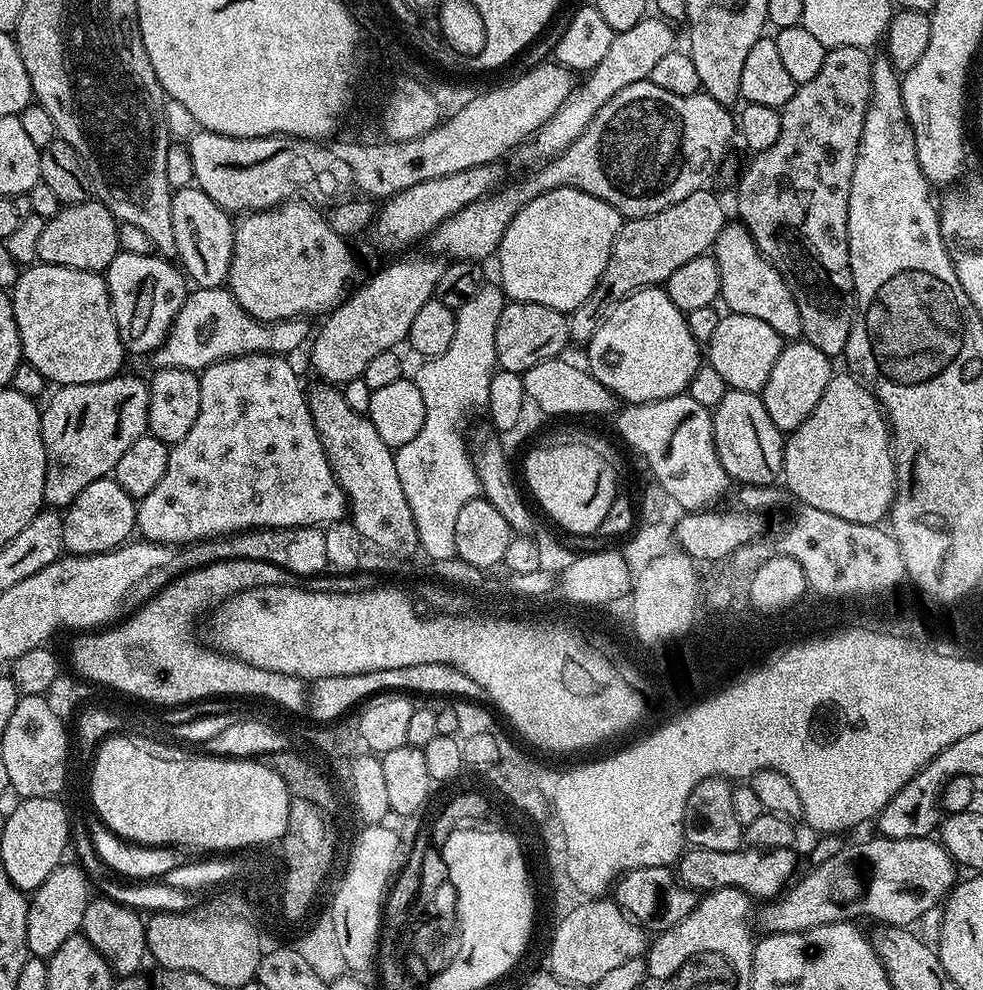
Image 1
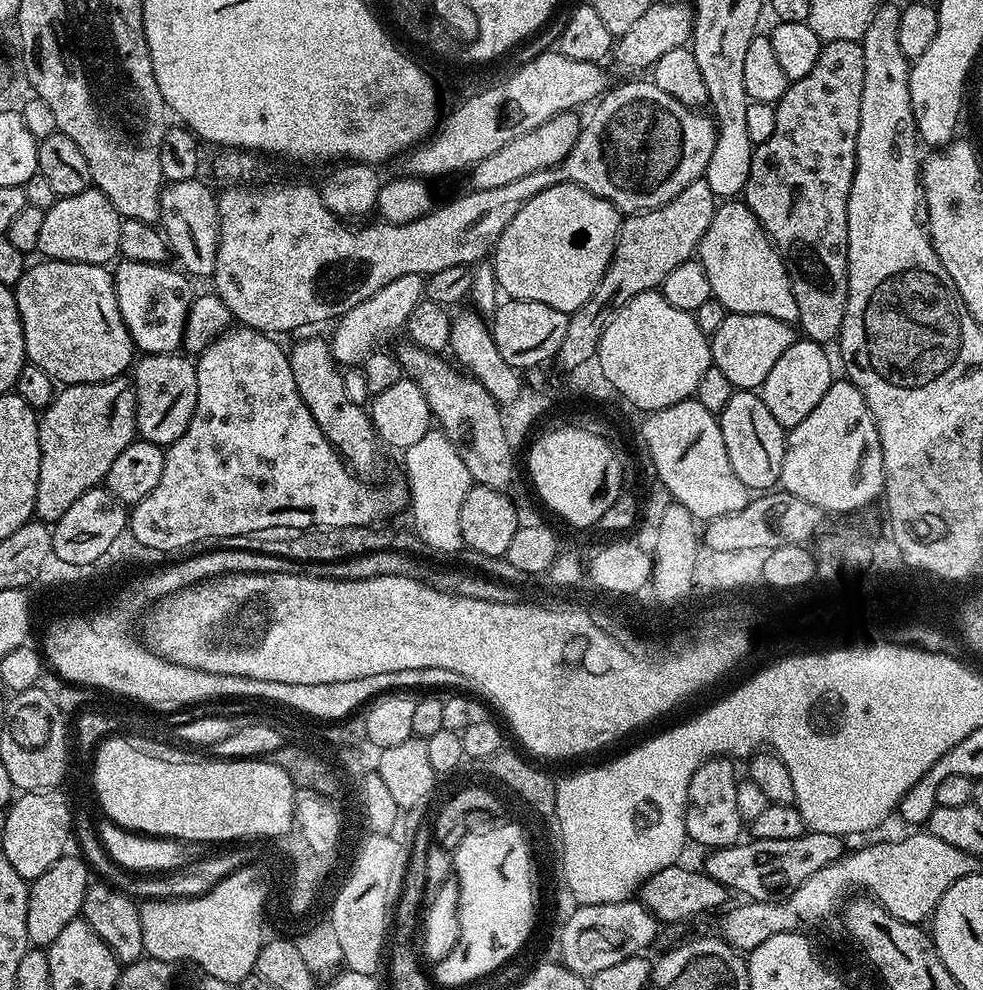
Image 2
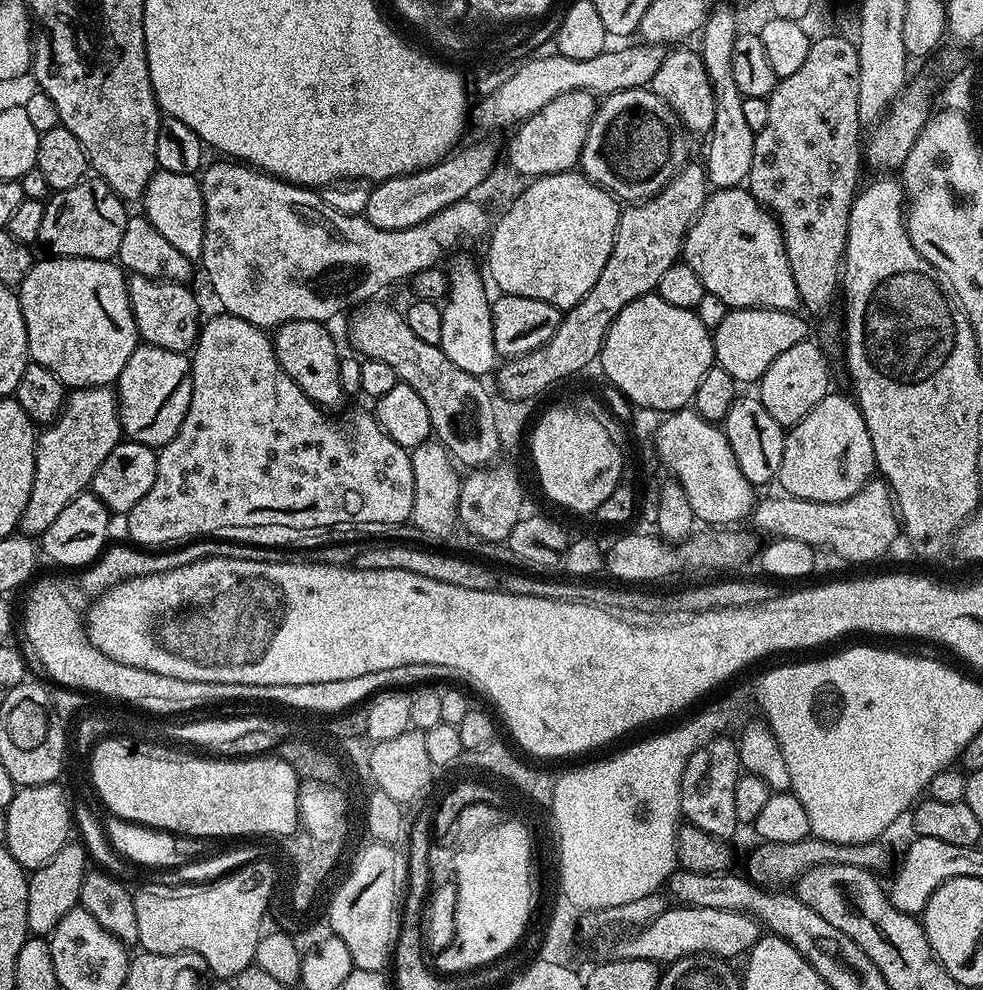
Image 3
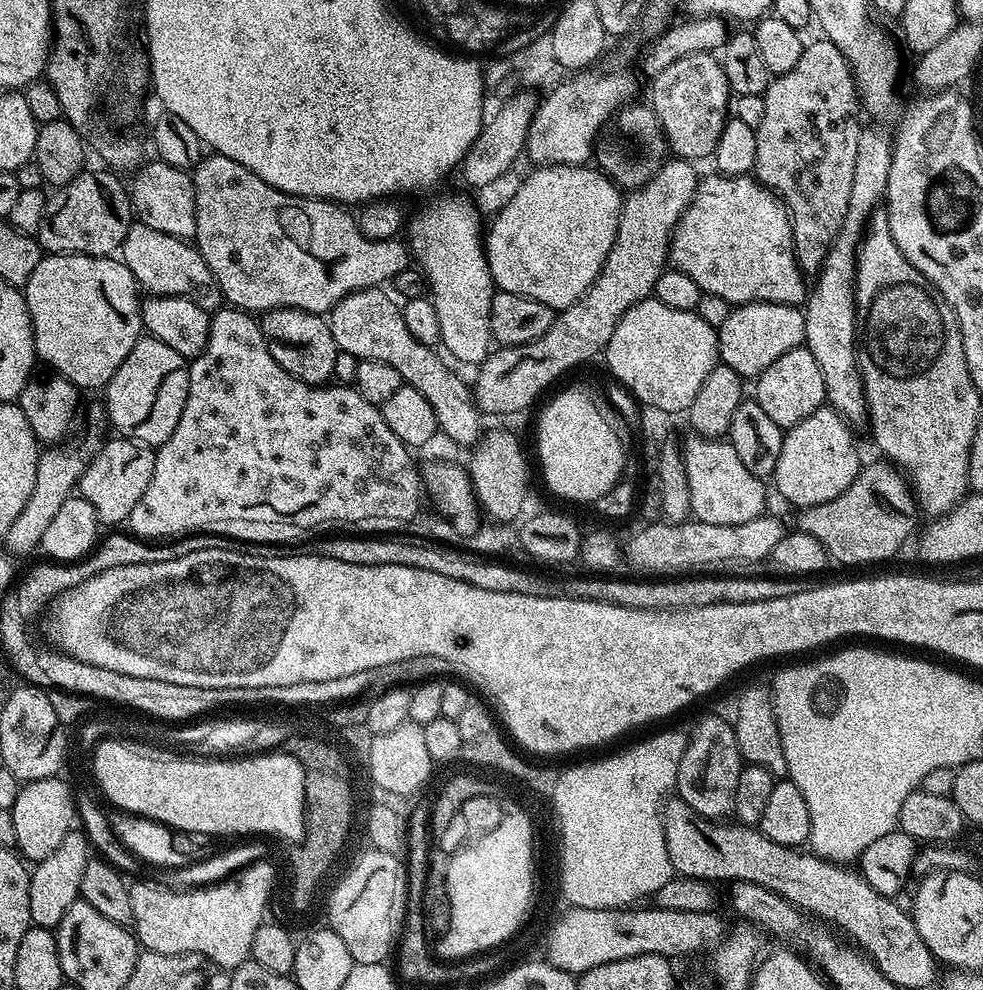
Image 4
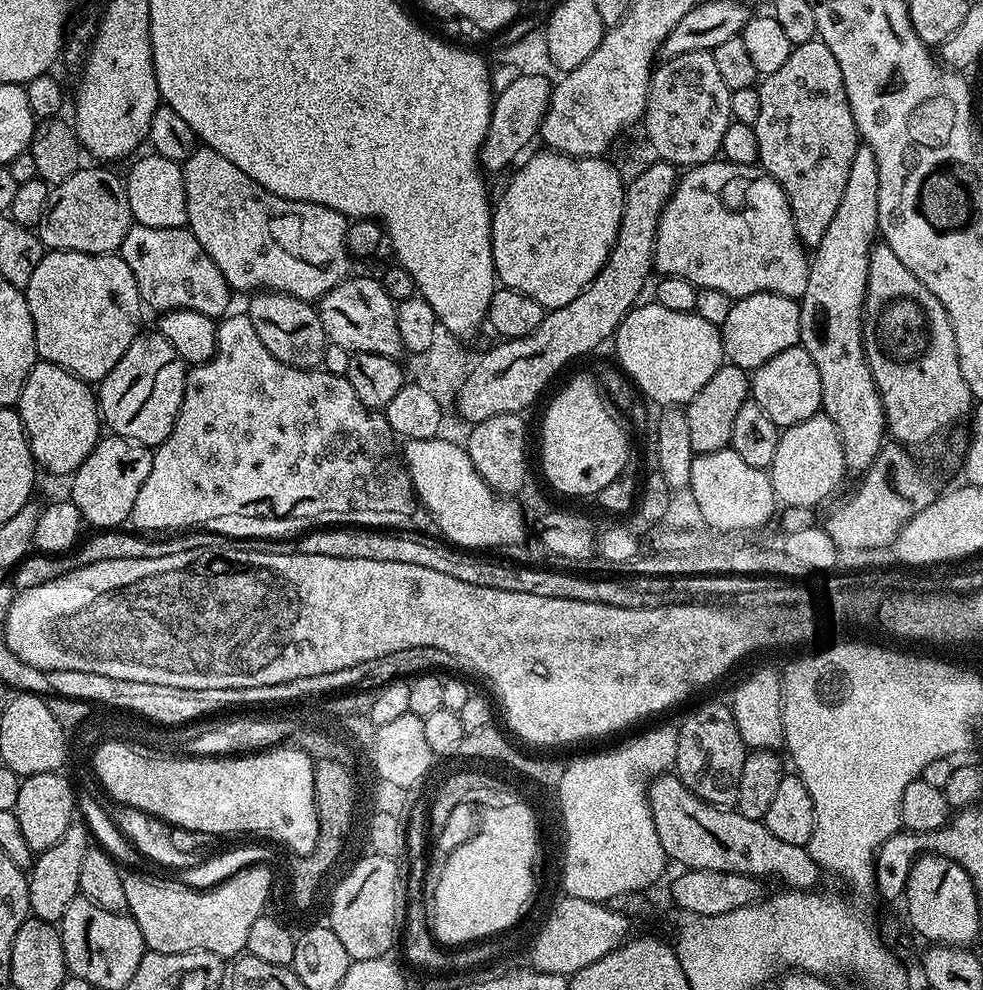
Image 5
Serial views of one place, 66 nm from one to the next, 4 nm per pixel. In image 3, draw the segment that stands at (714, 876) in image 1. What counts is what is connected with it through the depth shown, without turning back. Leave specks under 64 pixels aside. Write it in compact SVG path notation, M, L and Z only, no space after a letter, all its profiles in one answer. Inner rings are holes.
M813 836L800 842L762 842L751 852L744 872L747 879L767 891L785 889L795 883L802 873L822 864L854 865L868 871L882 872L890 862L890 852L883 844L884 842L880 840L866 844L830 843Z

